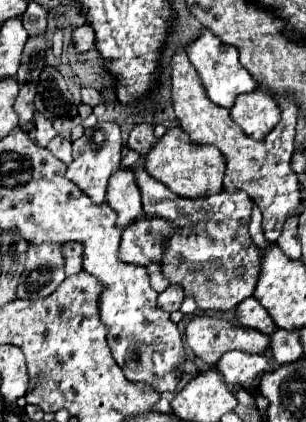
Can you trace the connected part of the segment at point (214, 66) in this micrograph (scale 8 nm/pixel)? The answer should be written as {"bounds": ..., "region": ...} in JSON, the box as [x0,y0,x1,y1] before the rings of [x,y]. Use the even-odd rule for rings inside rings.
{"bounds":[188,29,258,109],"region":[[[202,29],[202,35],[200,39],[196,39],[190,47],[188,47],[188,57],[190,57],[190,63],[196,67],[206,91],[208,91],[208,97],[220,105],[220,107],[226,107],[230,109],[236,101],[238,95],[242,93],[250,93],[258,87],[256,79],[240,65],[238,61],[238,49],[232,47],[232,45],[226,45],[222,43],[216,35],[212,35],[212,31],[208,29]]]}

